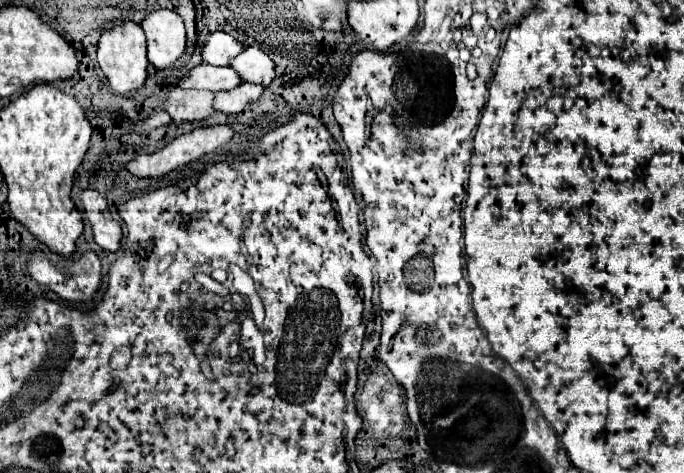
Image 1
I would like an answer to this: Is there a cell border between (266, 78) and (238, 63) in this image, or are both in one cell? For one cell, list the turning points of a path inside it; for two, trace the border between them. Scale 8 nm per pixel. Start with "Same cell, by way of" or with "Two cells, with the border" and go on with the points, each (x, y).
Same cell, by way of (267, 75)

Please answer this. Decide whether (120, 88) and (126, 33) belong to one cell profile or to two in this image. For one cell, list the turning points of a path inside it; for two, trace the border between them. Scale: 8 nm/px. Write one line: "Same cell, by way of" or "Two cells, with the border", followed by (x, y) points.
Same cell, by way of (123, 61)

